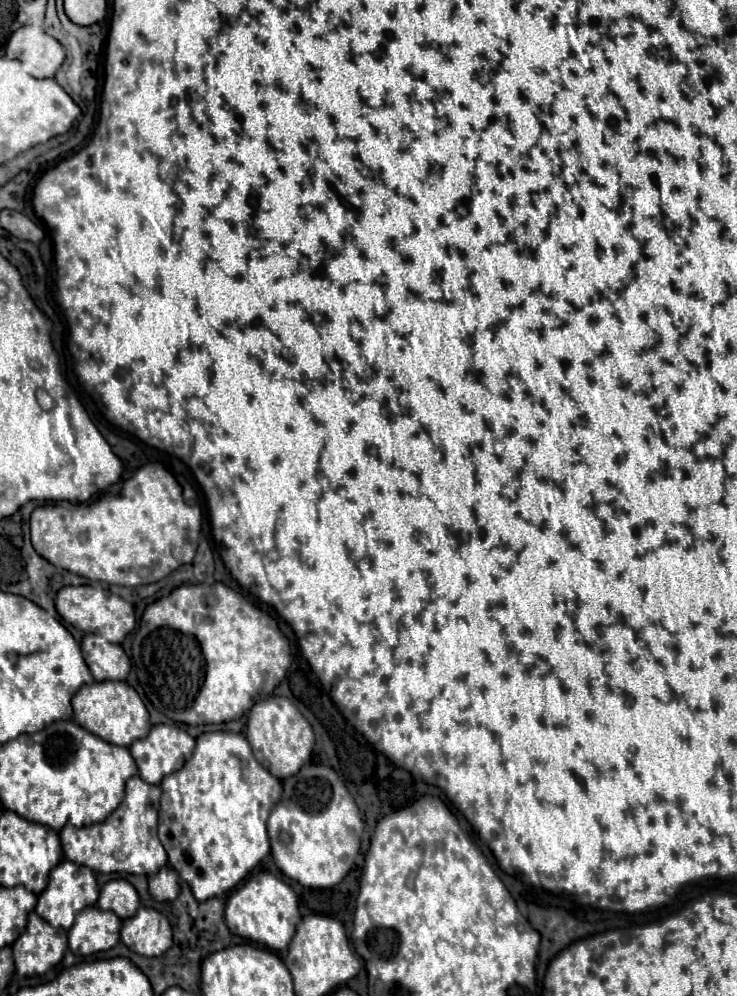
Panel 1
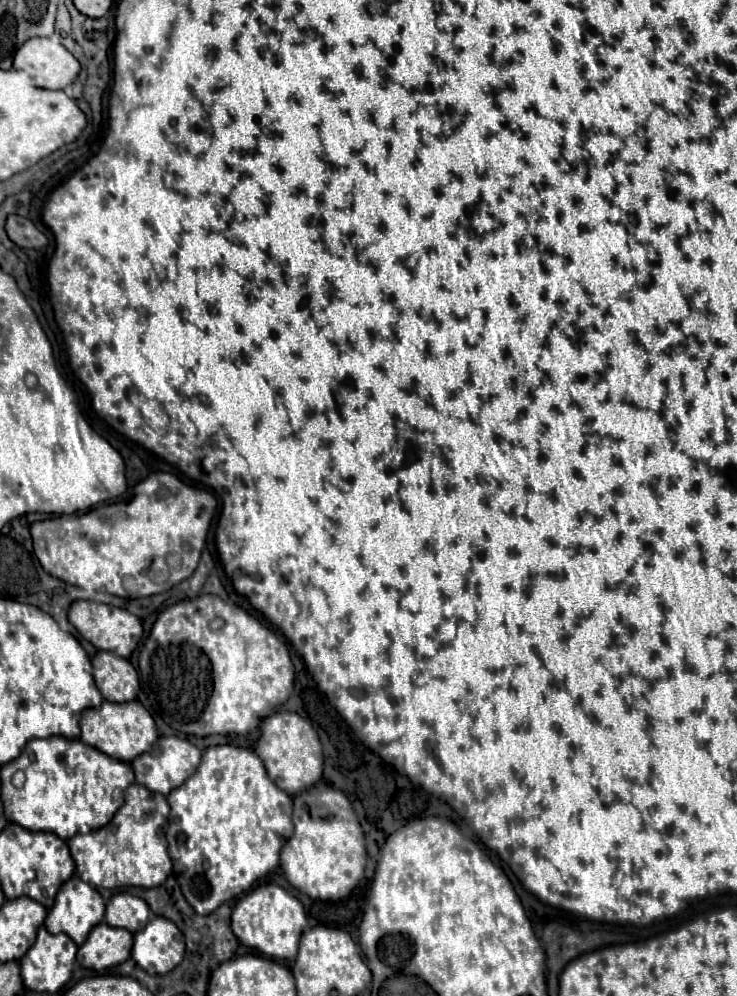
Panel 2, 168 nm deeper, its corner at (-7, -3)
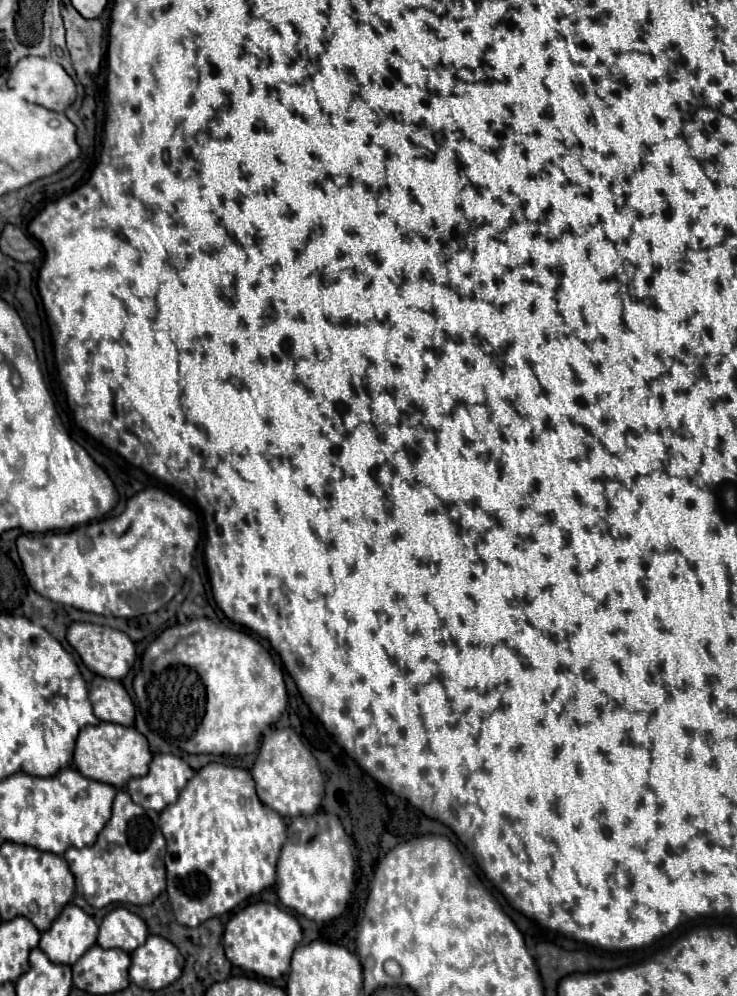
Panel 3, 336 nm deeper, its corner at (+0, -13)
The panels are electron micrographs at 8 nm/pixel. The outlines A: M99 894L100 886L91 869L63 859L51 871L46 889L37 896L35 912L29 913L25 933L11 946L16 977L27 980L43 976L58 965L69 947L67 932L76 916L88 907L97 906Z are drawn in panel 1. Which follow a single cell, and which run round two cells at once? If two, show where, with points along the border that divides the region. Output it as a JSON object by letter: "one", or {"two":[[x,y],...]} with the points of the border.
{"A":{"two":[[34,912],[50,924],[56,925],[66,932]]}}

